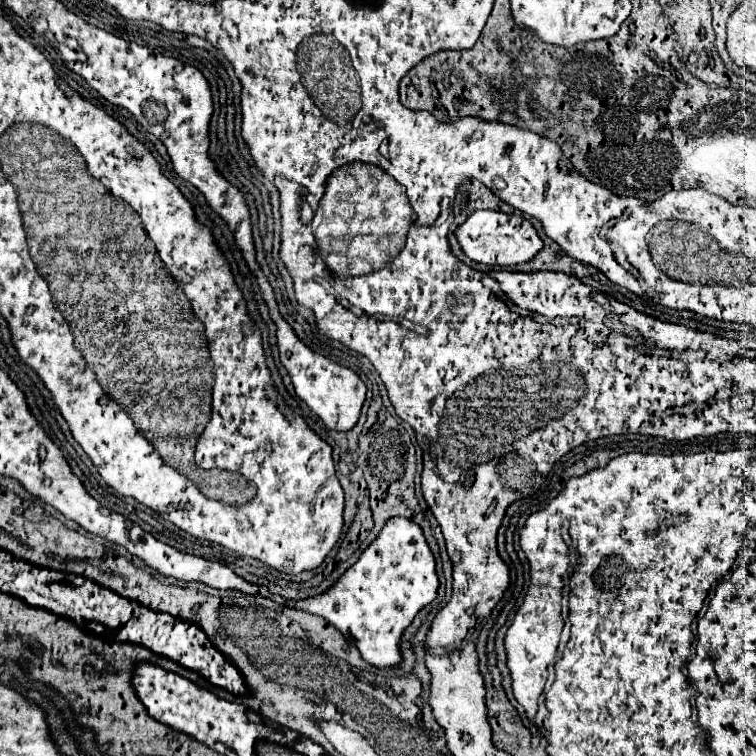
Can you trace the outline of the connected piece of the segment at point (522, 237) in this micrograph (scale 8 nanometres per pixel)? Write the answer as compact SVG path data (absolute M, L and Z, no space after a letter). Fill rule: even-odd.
M475 211L471 213L465 223L457 229L457 241L463 249L463 253L483 265L519 265L533 259L539 249L543 247L543 241L535 233L533 225L517 215L507 215L501 211Z

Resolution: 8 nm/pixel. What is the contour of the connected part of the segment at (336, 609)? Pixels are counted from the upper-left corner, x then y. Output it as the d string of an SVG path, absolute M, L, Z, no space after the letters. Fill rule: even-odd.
M391 517L385 521L383 529L379 531L377 539L359 555L359 561L351 565L325 593L307 597L301 601L289 601L281 595L271 595L277 603L285 603L291 607L297 607L301 611L309 611L313 615L321 615L325 621L335 625L345 637L355 641L355 647L359 649L361 657L369 661L375 667L389 667L397 665L401 661L399 653L399 637L405 631L407 625L411 625L413 617L419 613L421 607L429 605L437 595L439 579L435 573L435 557L425 541L425 535L417 523L405 517Z

